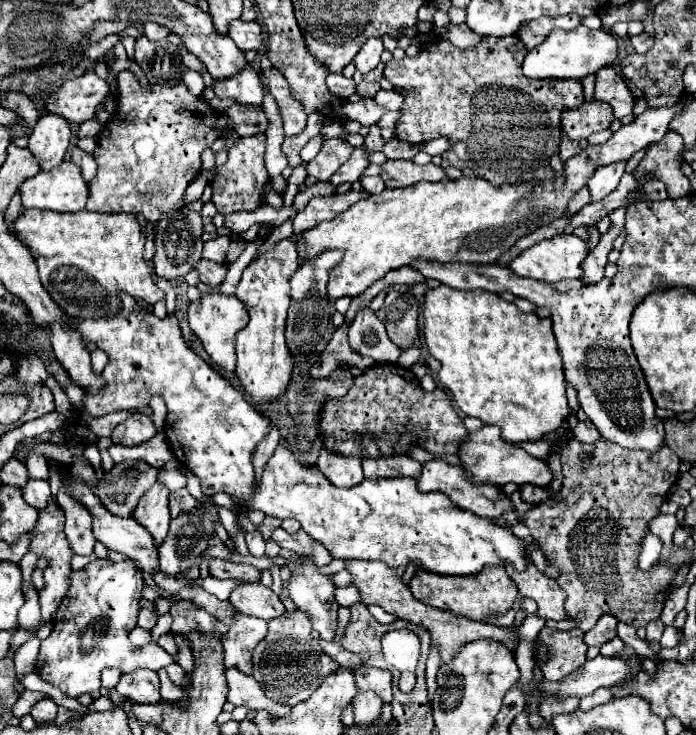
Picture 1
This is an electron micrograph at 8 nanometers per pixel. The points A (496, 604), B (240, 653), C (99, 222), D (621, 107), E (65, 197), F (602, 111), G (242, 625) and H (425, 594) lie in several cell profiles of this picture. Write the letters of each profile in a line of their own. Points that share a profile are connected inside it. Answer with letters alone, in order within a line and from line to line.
A H
B G
C
D
E
F

